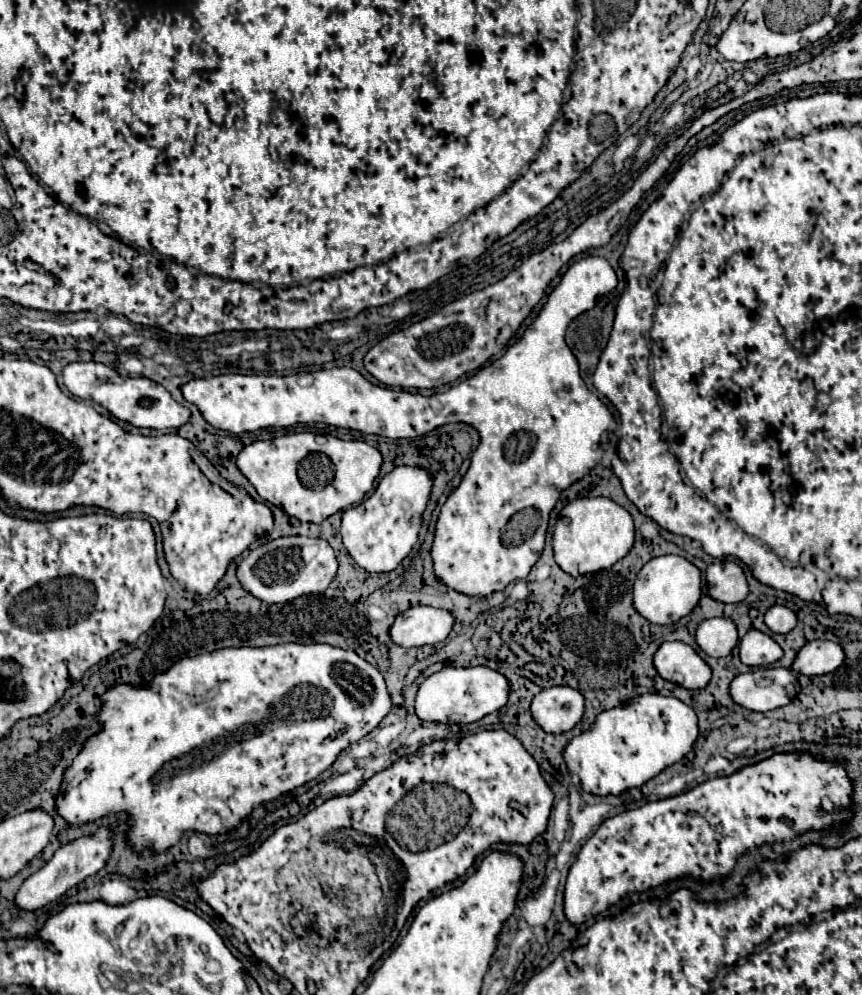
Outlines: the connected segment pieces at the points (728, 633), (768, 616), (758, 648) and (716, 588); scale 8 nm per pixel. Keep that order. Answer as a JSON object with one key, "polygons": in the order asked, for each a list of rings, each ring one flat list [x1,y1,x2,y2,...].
{"polygons":[[[711,618,699,624,695,638,705,654,721,658,727,656,737,644,737,628,729,618]],[[771,606,765,612,765,624,775,632,775,634,787,634,795,628,797,616,785,608,785,606]],[[749,630,739,642,741,662,747,666,767,666,783,656,781,646,759,630]],[[719,560,709,564,705,578,709,596,719,602,731,602,731,604,741,602,749,592,743,570,729,560]]]}

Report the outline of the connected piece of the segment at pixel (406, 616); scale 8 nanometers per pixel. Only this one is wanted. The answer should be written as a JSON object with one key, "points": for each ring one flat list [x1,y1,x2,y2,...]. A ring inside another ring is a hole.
{"points":[[413,606,395,616,389,628,389,636,397,646,415,648,445,640,451,628,453,628,451,612,431,606]]}

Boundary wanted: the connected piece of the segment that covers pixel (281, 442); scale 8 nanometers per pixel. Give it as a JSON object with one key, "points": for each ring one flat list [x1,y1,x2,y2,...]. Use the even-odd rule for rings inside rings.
{"points":[[311,432,303,434,287,434,269,442,253,442,245,446,237,456,237,466,245,474,245,478,255,486,257,494,283,508,289,516,301,520,301,522,323,522,331,514,345,510,357,502,363,500,363,496,373,488,375,478,379,476,383,458,381,452,361,440,339,440,335,436,315,436]]}

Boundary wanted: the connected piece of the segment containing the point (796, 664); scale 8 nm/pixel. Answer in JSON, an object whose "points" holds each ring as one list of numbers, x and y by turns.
{"points":[[813,640,807,642,795,656,791,670,805,676,821,676,837,670,843,662,845,654,839,644,829,640]]}

